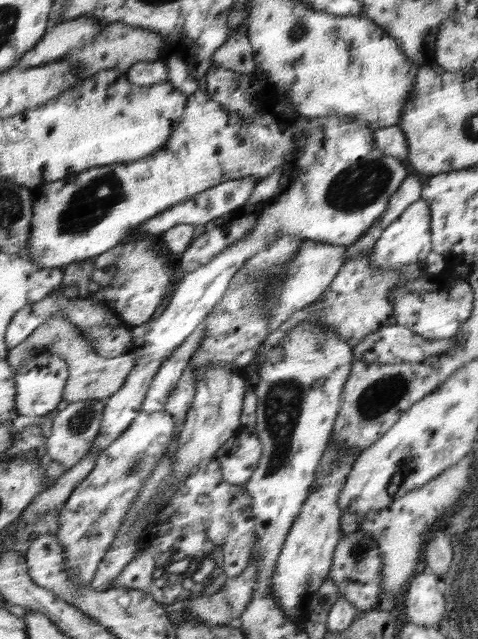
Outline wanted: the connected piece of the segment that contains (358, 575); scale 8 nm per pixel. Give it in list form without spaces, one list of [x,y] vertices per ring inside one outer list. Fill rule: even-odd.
[[[358,528],[349,535],[342,535],[342,540],[334,550],[329,578],[334,580],[337,586],[338,598],[345,597],[353,603],[359,613],[365,613],[375,608],[375,604],[379,604],[379,596],[383,588],[383,566],[385,566],[385,559],[381,547],[374,541],[373,534]]]

